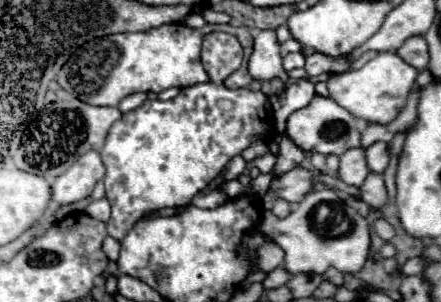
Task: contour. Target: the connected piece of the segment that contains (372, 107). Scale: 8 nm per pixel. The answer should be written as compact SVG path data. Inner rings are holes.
M380 52L376 58L366 62L360 70L342 72L328 80L330 98L352 112L354 116L370 122L370 124L388 124L394 120L400 110L406 106L406 96L410 96L414 88L418 70L410 64L406 64L398 54L394 52Z

